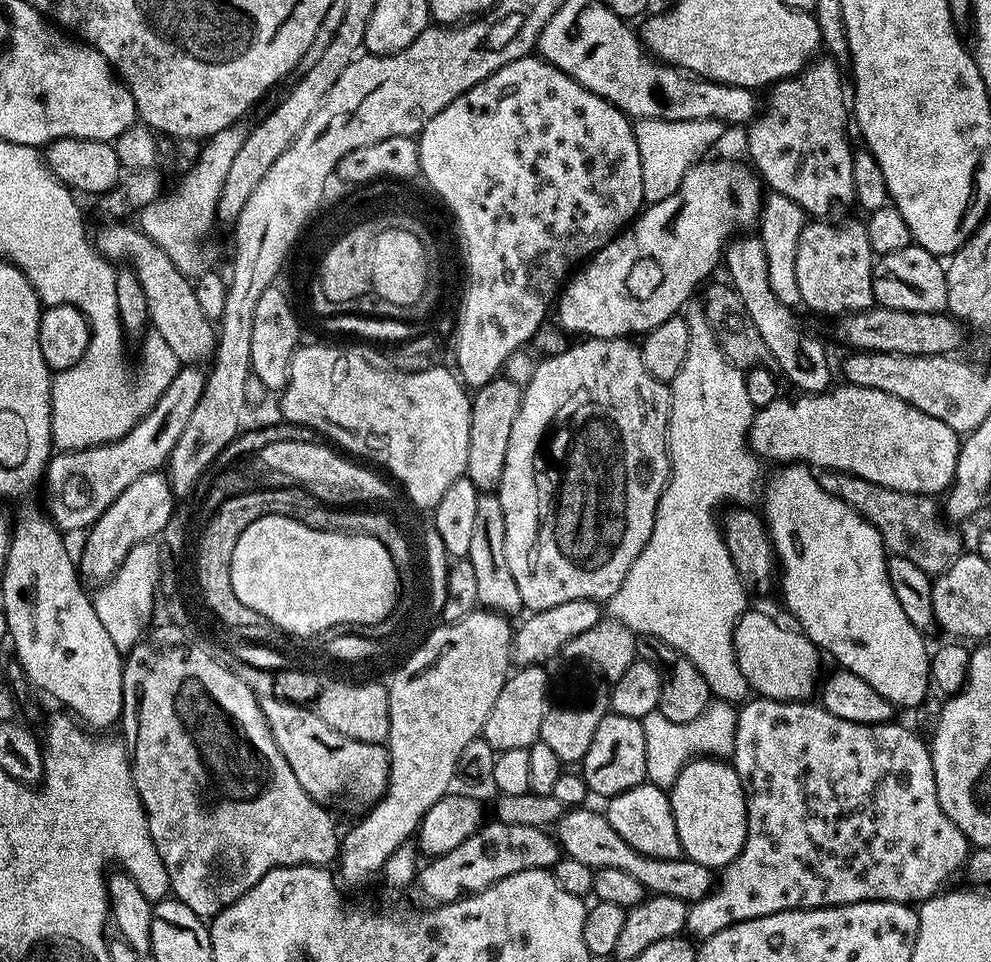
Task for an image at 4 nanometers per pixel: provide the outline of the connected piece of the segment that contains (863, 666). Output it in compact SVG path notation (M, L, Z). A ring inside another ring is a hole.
M785 464L775 470L777 472L769 480L767 477L762 488L762 515L778 561L778 592L780 588L789 614L796 616L799 631L821 653L828 655L829 652L843 671L858 674L862 682L870 682L870 686L897 709L915 710L930 696L930 648L924 645L922 633L906 618L898 598L894 598L894 586L890 586L888 577L889 553L878 530L874 530L866 518L855 515L849 504L826 491L823 483L816 481L817 473L811 467Z

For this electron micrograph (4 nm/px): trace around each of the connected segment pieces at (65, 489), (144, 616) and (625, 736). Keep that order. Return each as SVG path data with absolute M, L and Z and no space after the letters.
M181 366L162 398L121 440L99 444L97 448L60 450L49 459L42 493L48 499L46 511L61 532L83 533L91 528L130 482L142 478L142 474L161 471L167 465L174 446L178 446L178 438L182 438L182 430L186 430L186 422L190 422L190 414L194 414L194 406L198 406L198 398L202 398L205 375L203 367Z
M151 540L134 546L130 554L126 554L119 570L110 579L103 581L97 587L100 589L94 592L94 603L102 618L102 626L106 626L106 634L114 638L114 646L118 646L122 654L131 652L132 647L140 643L149 627L152 599L158 596L160 582L159 548L160 544Z
M606 714L594 730L590 750L582 761L582 775L593 797L611 798L646 780L646 738L640 721L615 714Z

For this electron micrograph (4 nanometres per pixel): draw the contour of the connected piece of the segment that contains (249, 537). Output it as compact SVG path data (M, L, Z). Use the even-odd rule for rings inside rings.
M266 514L262 518L258 518L258 522L250 522L250 526L246 526L246 530L242 530L242 538L238 538L238 546L234 546L232 551L232 560L226 565L228 583L234 590L234 594L238 594L238 602L242 602L247 608L254 610L261 618L263 616L271 616L274 623L290 629L293 637L296 638L300 638L300 636L309 638L318 635L328 627L338 626L342 622L378 623L394 612L396 608L394 606L398 604L398 577L394 562L390 558L386 546L382 546L382 542L378 542L373 536L314 530L310 526L306 526L303 519L296 518L296 520L291 520L292 518L288 514Z

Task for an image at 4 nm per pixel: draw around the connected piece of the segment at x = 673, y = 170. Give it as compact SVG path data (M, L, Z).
M644 119L637 121L633 128L642 159L642 188L647 203L662 201L674 194L686 170L699 163L726 132L726 126L718 119L684 119L680 122Z

